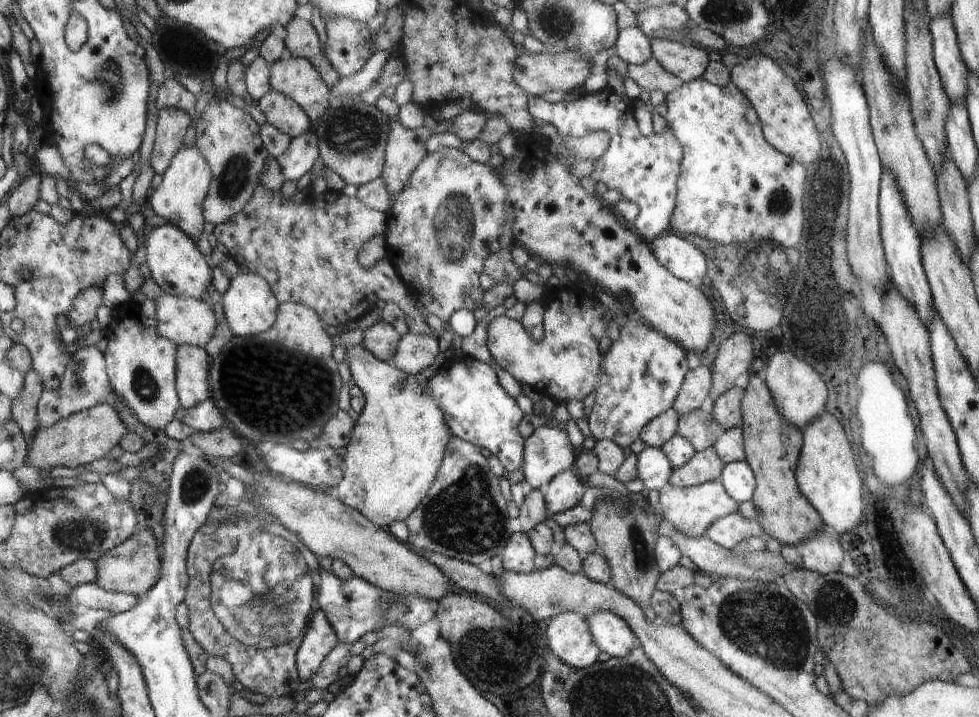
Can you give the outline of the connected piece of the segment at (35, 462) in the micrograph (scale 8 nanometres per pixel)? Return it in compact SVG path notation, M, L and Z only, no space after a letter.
M108 402L88 411L78 412L76 415L70 416L68 419L62 420L58 425L48 427L42 424L38 430L36 437L33 439L31 449L29 450L28 463L42 470L52 471L58 466L75 469L84 467L87 464L100 460L109 456L110 450L116 445L120 445L120 440L129 433L126 424L122 422L120 414L116 412L113 402Z

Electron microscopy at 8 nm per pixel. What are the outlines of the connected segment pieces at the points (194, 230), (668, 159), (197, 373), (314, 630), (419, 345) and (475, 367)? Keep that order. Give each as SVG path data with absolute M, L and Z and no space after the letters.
M197 142L194 146L184 148L175 158L169 171L163 176L161 185L157 188L153 200L152 207L155 213L160 217L168 219L176 227L179 227L183 232L186 232L192 239L198 240L198 244L203 244L204 228L206 228L205 220L205 201L208 197L208 192L211 188L213 180L213 169L210 162L202 155L202 152L197 148Z
M607 87L596 93L581 93L577 100L550 104L542 98L528 98L529 114L537 124L547 122L554 125L562 137L582 137L588 132L606 132L609 146L606 153L595 162L592 178L604 182L609 189L617 189L625 200L638 204L638 218L633 224L645 240L652 240L667 231L674 208L677 204L677 181L681 175L684 150L680 142L667 128L661 134L642 136L638 132L634 116L628 107L620 104L620 99Z
M182 344L178 348L177 364L177 388L181 397L181 406L186 409L192 409L202 402L211 401L210 370L212 359L208 352L203 347Z
M321 609L316 610L304 628L304 637L297 652L297 669L301 680L310 681L339 643L328 618Z
M408 332L401 336L391 364L405 374L419 376L433 364L438 353L438 338Z
M464 354L462 358L448 361L442 366L427 380L427 388L438 409L445 413L446 425L453 436L476 445L478 449L488 450L510 473L522 470L525 440L520 434L520 425L526 416L517 400L513 400L500 387L494 366Z

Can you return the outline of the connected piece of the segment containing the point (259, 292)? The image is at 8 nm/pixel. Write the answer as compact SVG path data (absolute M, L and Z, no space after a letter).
M239 273L231 282L231 286L224 294L224 304L219 309L227 319L234 336L255 336L269 331L277 321L276 294L258 274Z

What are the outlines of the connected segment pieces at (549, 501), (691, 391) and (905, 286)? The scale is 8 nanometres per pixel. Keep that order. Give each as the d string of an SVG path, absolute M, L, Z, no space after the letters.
M571 470L554 476L553 480L543 488L543 498L550 516L570 511L582 499L582 486Z
M704 365L689 371L681 393L673 404L677 414L690 413L706 406L711 390L711 371Z
M884 168L879 185L879 228L885 260L889 267L888 274L893 284L898 288L898 292L910 302L910 306L916 310L918 318L922 320L922 324L925 324L926 330L930 332L930 324L932 324L934 314L937 312L921 262L920 238L912 226L906 204L902 200L898 186L896 186L895 177Z

